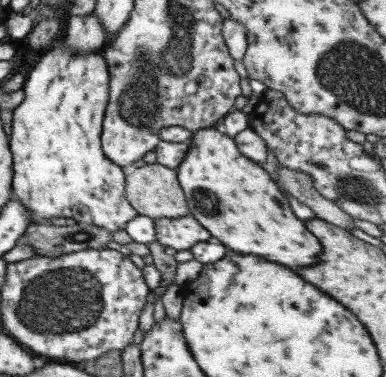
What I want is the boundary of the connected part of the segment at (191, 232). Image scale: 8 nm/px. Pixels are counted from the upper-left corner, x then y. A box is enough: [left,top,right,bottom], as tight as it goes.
[154,214,209,251]

